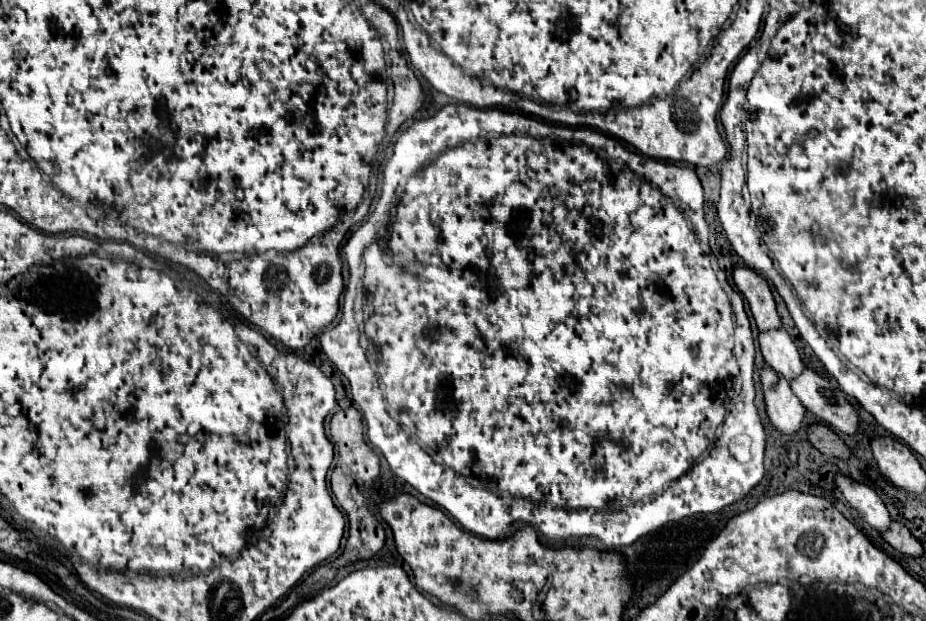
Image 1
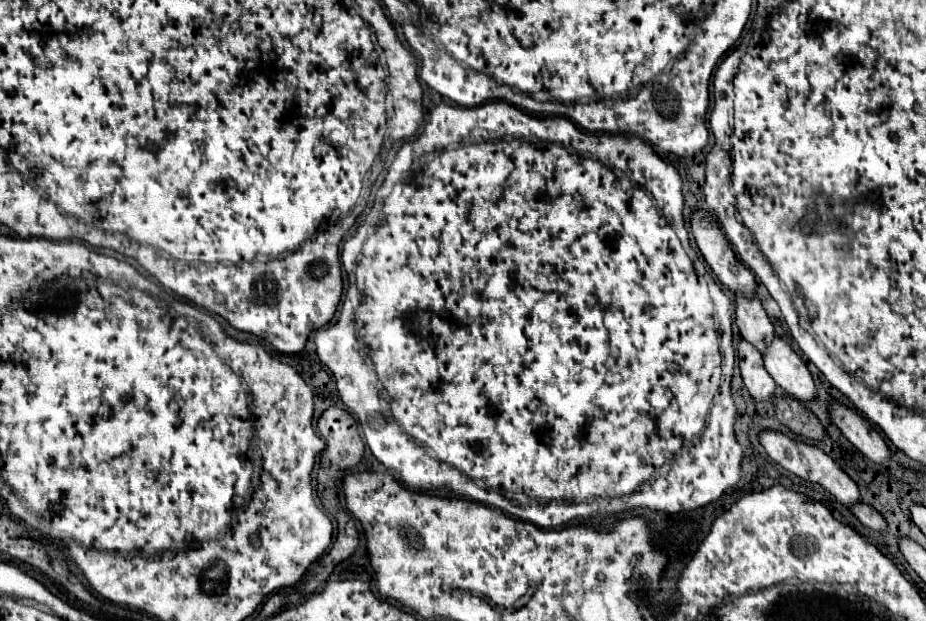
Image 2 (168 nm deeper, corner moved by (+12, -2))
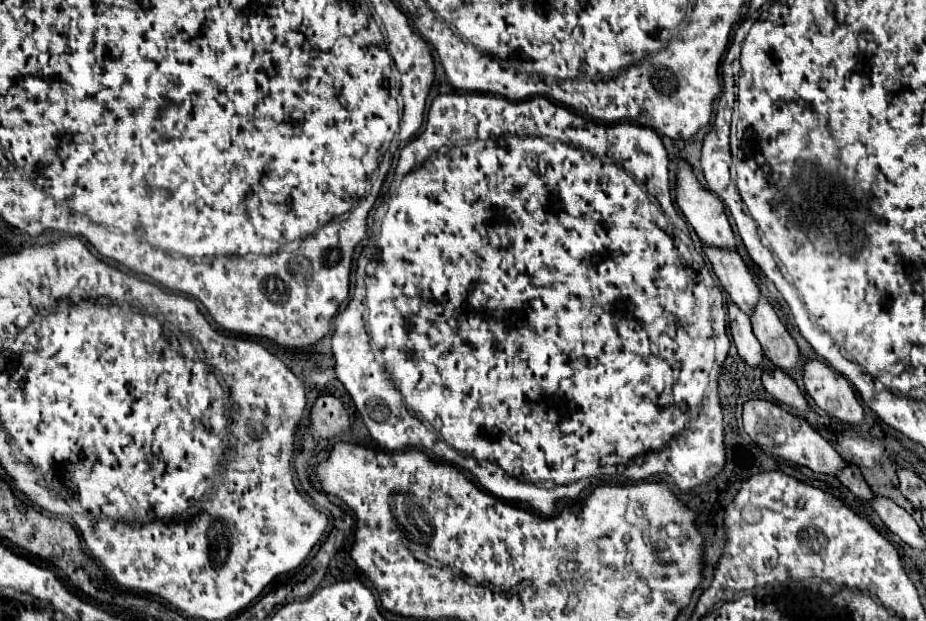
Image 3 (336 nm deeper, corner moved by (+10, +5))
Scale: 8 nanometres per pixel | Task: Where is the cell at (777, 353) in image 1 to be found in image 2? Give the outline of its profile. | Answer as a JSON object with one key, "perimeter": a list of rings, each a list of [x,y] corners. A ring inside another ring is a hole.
{"perimeter":[[[758,294],[754,296],[736,296],[736,314],[734,314],[736,326],[740,330],[740,336],[754,344],[760,352],[764,352],[766,344],[774,336],[774,326],[770,318],[766,316]]]}

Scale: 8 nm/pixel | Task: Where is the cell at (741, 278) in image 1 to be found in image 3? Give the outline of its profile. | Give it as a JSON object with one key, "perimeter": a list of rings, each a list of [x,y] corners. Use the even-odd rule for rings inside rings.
{"perimeter":[[[680,161],[678,167],[678,183],[676,183],[676,203],[680,207],[680,211],[684,213],[686,221],[692,225],[692,229],[696,231],[696,235],[700,237],[702,243],[708,243],[710,247],[718,247],[718,249],[726,249],[726,251],[736,251],[736,239],[732,233],[732,227],[728,223],[728,217],[724,213],[724,205],[722,201],[712,195],[710,191],[706,191],[694,177],[694,173],[690,171],[690,167]]]}

